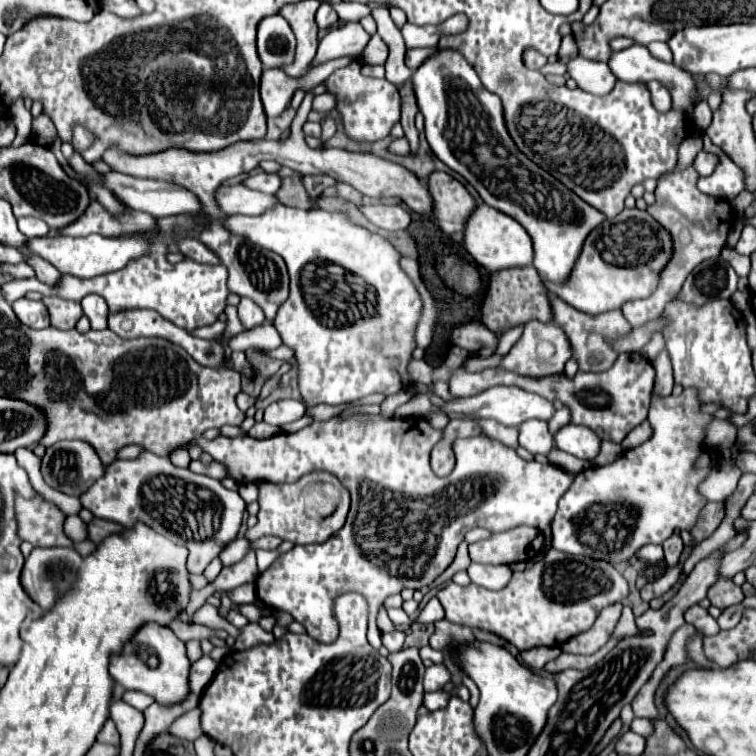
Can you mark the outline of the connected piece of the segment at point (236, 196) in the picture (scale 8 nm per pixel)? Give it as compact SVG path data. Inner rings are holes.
M236 184L236 186L222 186L218 190L218 204L226 214L260 216L262 212L276 208L280 200L274 194L264 194L244 184Z

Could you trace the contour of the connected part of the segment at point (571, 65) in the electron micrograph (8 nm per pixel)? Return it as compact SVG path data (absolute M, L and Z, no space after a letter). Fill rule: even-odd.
M576 56L574 60L568 62L568 74L578 82L578 88L596 96L608 94L616 82L608 64L588 60L582 56Z

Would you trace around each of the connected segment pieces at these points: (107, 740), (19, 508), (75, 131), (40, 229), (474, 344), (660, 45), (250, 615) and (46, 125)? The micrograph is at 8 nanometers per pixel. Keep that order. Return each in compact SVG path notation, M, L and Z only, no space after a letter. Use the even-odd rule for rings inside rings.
M108 720L108 722L104 724L104 728L100 730L98 742L102 742L102 744L112 744L112 746L120 746L120 734L118 734L116 724L114 724L112 720Z
M36 496L34 500L16 500L16 516L18 516L18 534L22 540L30 542L32 546L72 546L72 540L68 540L64 536L62 530L62 522L64 522L64 514L50 502L44 502L40 496Z
M76 122L76 124L72 126L72 146L74 146L76 150L88 150L94 140L96 140L94 132L88 130L84 124L78 124L78 122Z
M20 218L18 220L18 228L24 236L28 238L36 238L36 236L46 236L50 232L48 224L44 220L38 220L38 218Z
M468 322L468 324L458 326L452 332L452 342L470 352L470 350L480 350L480 348L496 348L498 336L480 322Z
M654 42L654 44L648 44L648 50L650 50L650 54L654 54L658 60L672 64L672 52L670 52L670 48L666 46L666 42Z
M255 604L236 605L236 609L239 610L249 622L258 622L262 617L261 610Z
M42 112L38 118L32 120L32 136L30 140L34 140L40 146L50 146L56 140L56 128L52 124L52 120Z

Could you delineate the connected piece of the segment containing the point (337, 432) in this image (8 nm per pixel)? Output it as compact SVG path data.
M356 414L348 420L328 420L328 422L314 422L294 434L276 434L270 438L226 438L218 436L216 440L194 440L194 444L202 446L214 460L228 466L228 474L244 484L244 482L296 482L300 476L326 470L338 476L338 480L350 490L352 506L348 512L348 520L342 530L330 536L324 544L308 544L308 546L294 546L290 552L280 556L272 568L262 572L256 580L256 598L266 606L276 610L284 610L292 614L296 622L300 622L306 632L324 644L334 642L339 635L338 624L334 618L334 600L348 590L362 592L368 600L370 620L368 620L368 642L374 650L380 650L380 630L376 624L378 610L382 602L392 596L400 594L402 588L420 590L430 586L454 560L458 544L464 540L468 528L482 526L490 532L510 530L516 526L534 526L550 536L550 524L556 514L556 504L566 488L572 486L574 474L554 466L554 464L540 464L540 462L526 462L522 460L512 448L486 438L464 438L456 440L454 454L456 454L456 468L450 476L438 478L430 468L430 450L440 440L440 432L432 430L424 418L380 418L370 414Z

